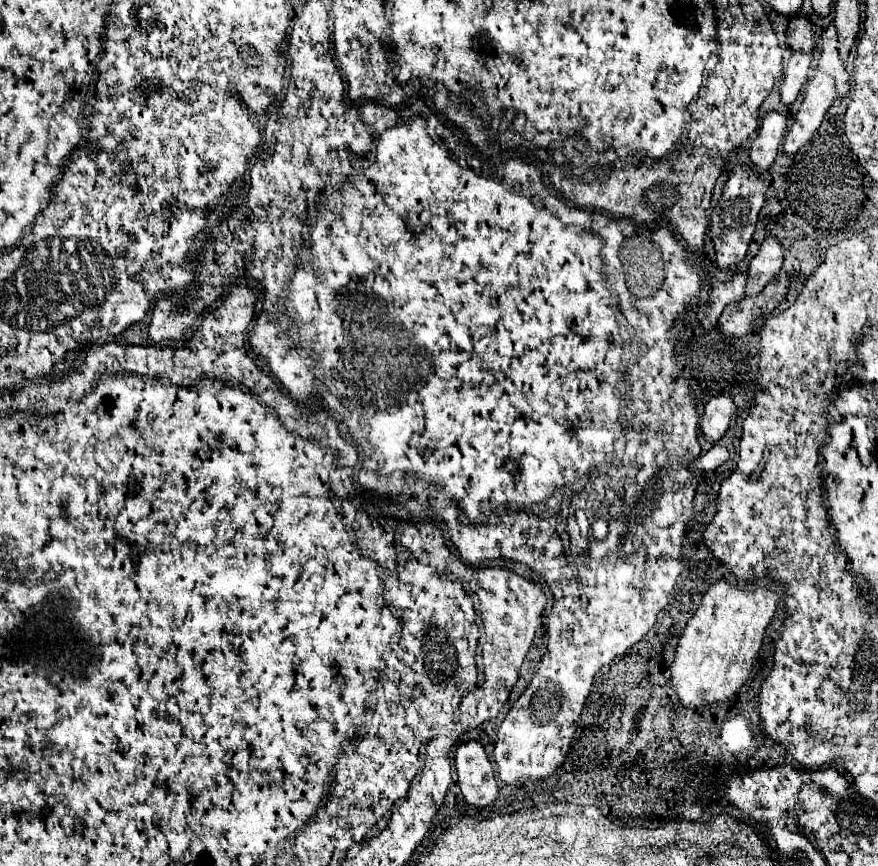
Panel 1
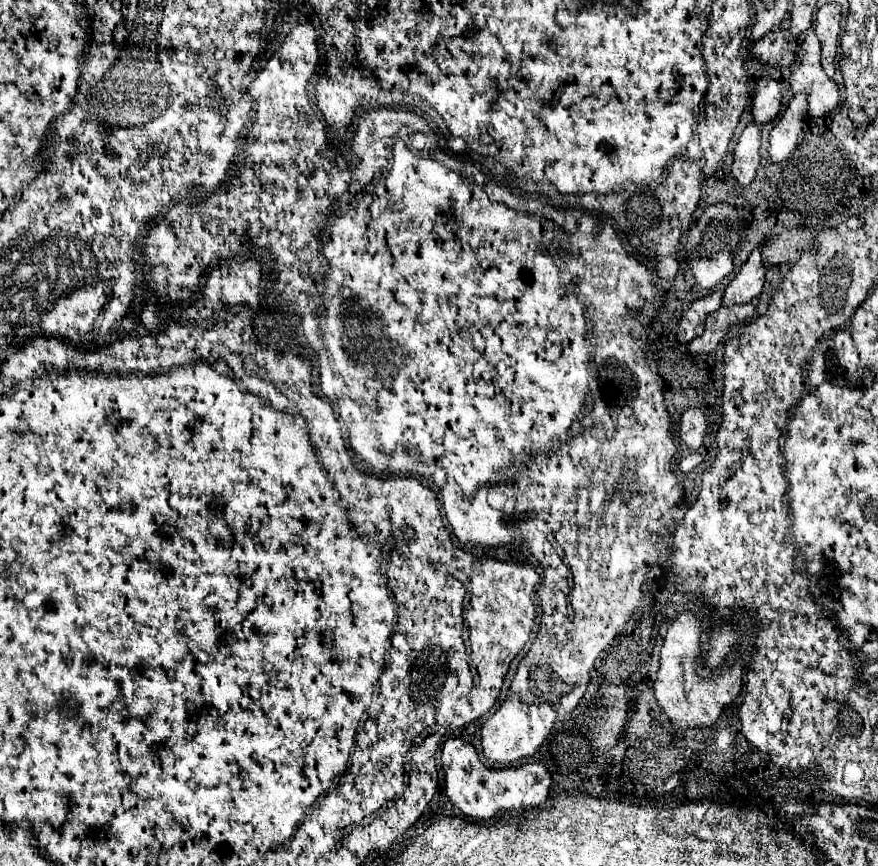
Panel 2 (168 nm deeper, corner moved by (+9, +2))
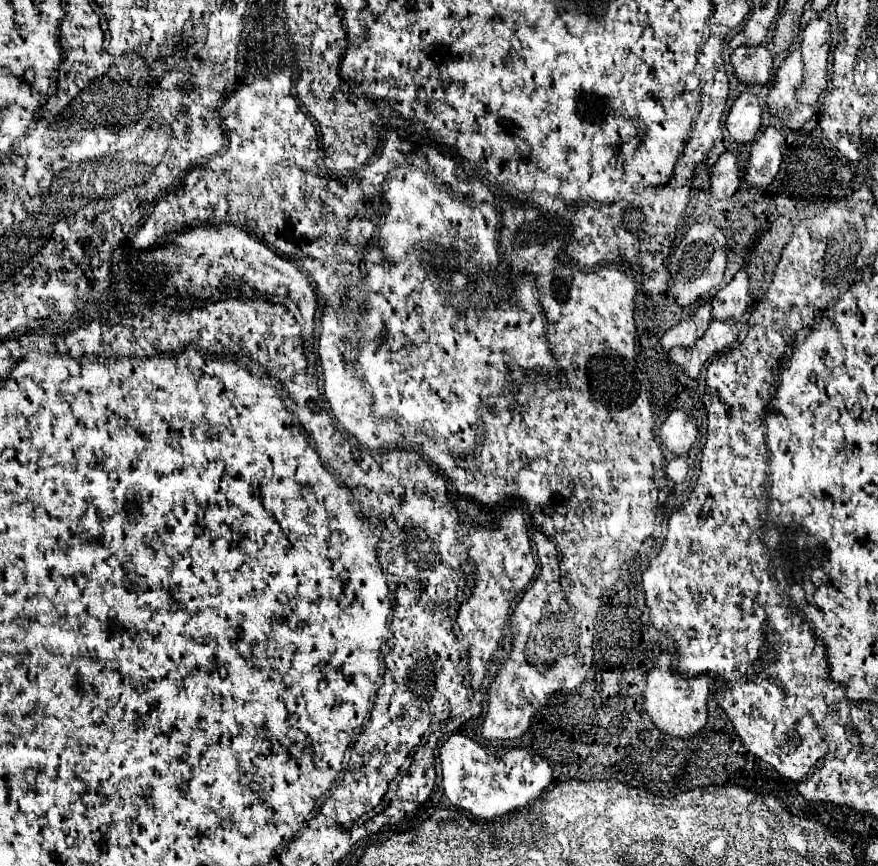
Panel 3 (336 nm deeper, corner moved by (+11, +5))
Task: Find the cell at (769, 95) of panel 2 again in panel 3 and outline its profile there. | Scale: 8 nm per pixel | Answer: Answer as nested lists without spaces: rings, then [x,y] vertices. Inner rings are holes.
[[[742,91],[728,113],[728,131],[732,141],[748,143],[762,125],[762,107],[752,91]]]

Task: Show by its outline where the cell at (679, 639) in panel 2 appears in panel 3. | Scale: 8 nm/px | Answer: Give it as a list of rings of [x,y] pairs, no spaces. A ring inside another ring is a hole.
[[[662,651],[658,663],[648,673],[648,683],[644,691],[644,709],[652,717],[654,725],[672,737],[690,737],[702,729],[702,721],[708,721],[708,695],[710,695],[710,679],[692,679],[682,673],[670,671],[672,653]],[[684,681],[690,693],[684,693]],[[700,681],[700,683],[698,683]]]

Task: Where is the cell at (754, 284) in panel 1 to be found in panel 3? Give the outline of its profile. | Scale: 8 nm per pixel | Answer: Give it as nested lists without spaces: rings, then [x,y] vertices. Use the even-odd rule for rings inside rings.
[[[744,265],[734,275],[734,279],[714,295],[712,317],[740,321],[742,313],[746,313],[748,297],[750,297],[750,281],[748,281],[748,273],[746,273],[746,265]]]

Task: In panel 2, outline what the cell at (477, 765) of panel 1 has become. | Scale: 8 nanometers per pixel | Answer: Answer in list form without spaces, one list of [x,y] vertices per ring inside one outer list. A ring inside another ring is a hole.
[[[462,738],[444,742],[442,770],[444,770],[446,794],[450,802],[456,808],[460,808],[466,816],[476,820],[488,820],[498,812],[540,806],[548,798],[548,790],[552,786],[552,776],[548,768],[542,766],[540,762],[526,762],[526,764],[508,766],[508,768],[486,768],[480,762],[474,746],[470,746]]]

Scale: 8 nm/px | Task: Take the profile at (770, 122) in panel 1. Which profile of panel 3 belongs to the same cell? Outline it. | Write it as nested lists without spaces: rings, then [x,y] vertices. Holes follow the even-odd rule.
[[[726,151],[712,167],[712,193],[716,197],[732,197],[738,191],[742,183],[742,169],[738,163],[738,155]]]

